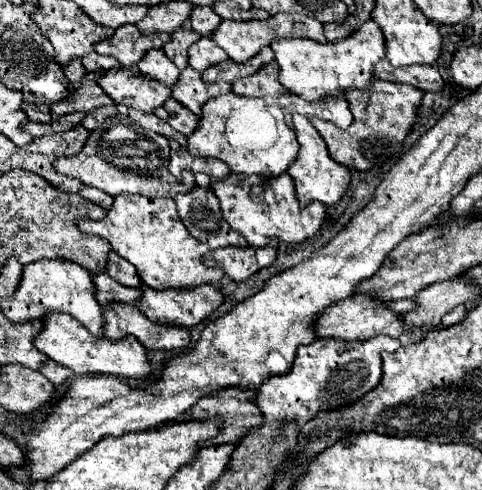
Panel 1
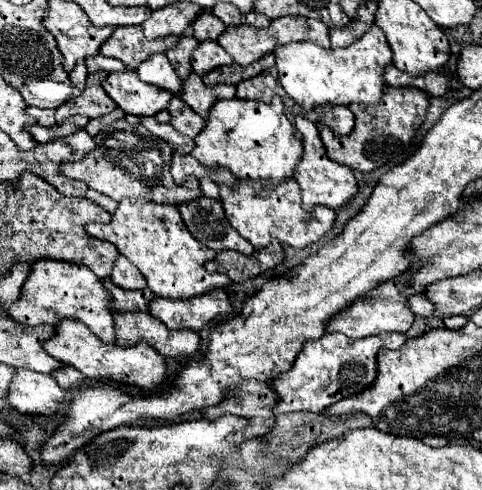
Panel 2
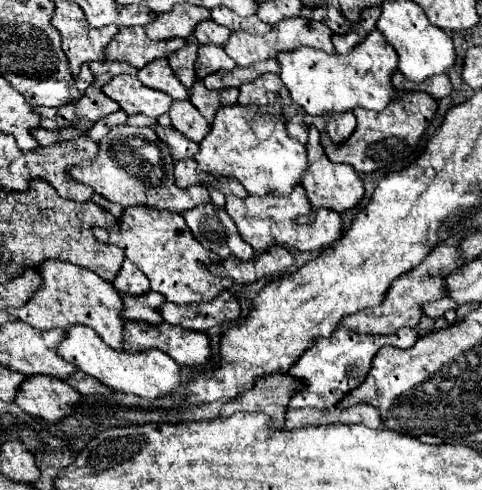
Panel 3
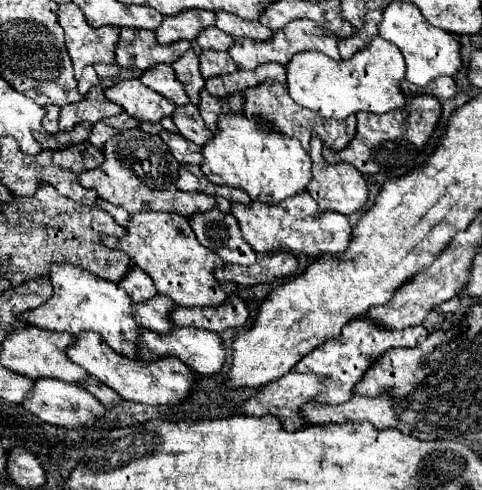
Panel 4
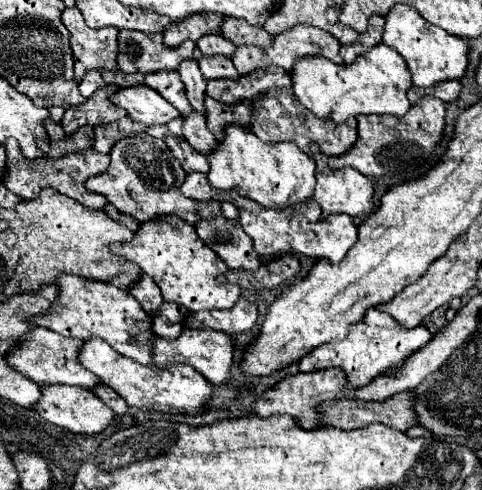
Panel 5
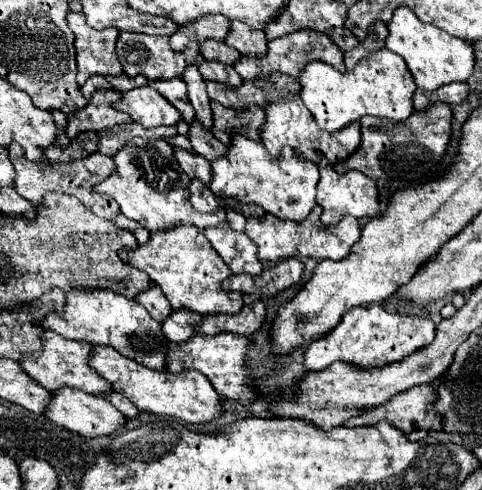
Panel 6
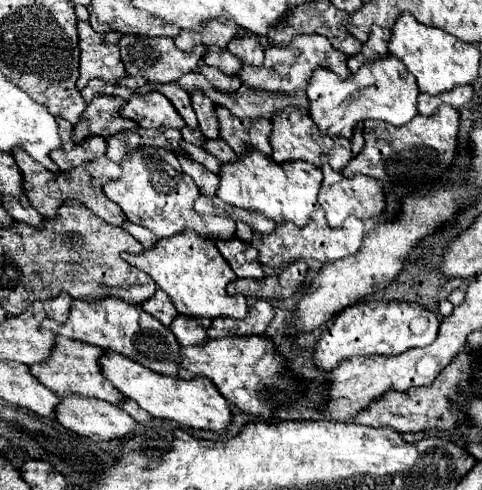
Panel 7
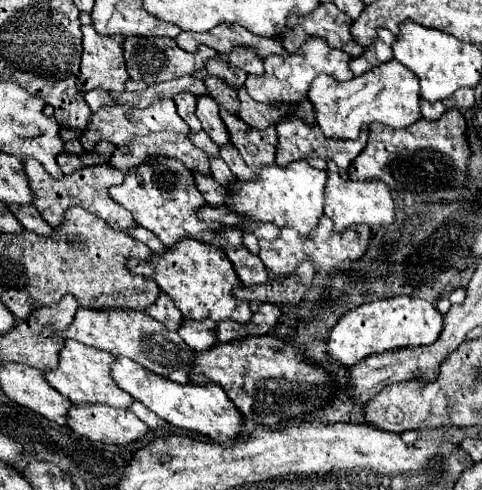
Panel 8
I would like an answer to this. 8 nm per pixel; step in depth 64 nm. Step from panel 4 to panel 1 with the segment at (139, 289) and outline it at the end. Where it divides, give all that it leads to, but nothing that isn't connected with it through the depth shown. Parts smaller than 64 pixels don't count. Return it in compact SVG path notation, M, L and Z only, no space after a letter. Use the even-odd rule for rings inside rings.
M110 252L106 272L110 274L112 280L116 280L122 286L132 286L132 288L142 286L142 280L140 280L136 268L132 264L128 264L128 260L124 260L122 256L116 256L116 252Z

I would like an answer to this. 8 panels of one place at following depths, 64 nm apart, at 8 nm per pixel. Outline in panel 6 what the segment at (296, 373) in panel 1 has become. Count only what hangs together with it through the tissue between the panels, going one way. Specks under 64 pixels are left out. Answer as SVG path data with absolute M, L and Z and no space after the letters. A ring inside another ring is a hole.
M372 304L366 308L352 308L342 316L342 322L328 332L326 336L322 336L320 340L314 340L308 350L306 350L306 368L310 370L324 370L328 368L332 362L336 360L346 360L352 364L358 364L362 368L376 368L376 366L384 366L390 362L398 362L404 356L408 356L410 352L416 352L422 346L428 346L436 336L436 322L426 316L426 314L412 314L412 312L388 312L382 304Z

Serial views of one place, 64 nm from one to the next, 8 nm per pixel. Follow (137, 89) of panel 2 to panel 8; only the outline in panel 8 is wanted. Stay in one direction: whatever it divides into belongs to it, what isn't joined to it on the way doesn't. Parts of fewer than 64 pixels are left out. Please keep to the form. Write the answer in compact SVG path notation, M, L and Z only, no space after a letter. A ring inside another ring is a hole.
M162 100L146 110L128 110L126 116L130 120L142 122L152 132L176 132L176 134L190 134L188 124L180 120L176 112L174 100Z

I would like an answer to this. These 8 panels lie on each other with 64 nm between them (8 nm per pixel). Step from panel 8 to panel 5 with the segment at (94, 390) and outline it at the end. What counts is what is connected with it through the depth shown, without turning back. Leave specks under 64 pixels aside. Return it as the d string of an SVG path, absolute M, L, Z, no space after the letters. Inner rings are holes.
M34 328L30 336L24 340L24 344L14 346L12 354L8 354L8 362L12 368L18 368L20 374L28 376L34 380L38 386L52 386L52 384L68 384L68 386L78 386L84 390L94 390L102 382L98 380L96 374L88 372L80 362L78 354L84 342L80 340L64 340L64 336L56 336L56 332L50 332L48 328Z

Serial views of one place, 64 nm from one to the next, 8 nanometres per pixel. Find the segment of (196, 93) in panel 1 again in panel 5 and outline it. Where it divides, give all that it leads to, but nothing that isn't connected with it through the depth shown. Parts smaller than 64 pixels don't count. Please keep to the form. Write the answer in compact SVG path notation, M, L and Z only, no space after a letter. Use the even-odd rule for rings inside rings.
M206 96L206 108L208 108L208 130L216 136L216 140L224 140L224 130L226 126L230 126L234 122L234 110L228 108L226 104L220 104L218 100L212 100L210 96Z

